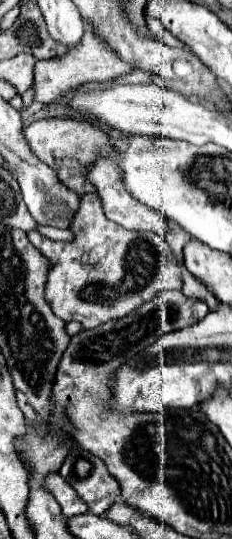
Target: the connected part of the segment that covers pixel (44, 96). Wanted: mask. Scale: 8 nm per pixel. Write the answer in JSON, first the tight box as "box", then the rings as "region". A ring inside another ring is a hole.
{"box":[32,27,132,103],"region":[[[86,27],[86,35],[82,37],[82,43],[78,43],[78,47],[74,47],[72,51],[66,51],[60,57],[36,61],[34,83],[32,83],[34,101],[54,103],[54,99],[58,101],[58,97],[62,97],[68,89],[80,87],[82,83],[110,81],[110,79],[116,79],[130,71],[132,71],[132,67],[128,63],[122,63],[122,59],[118,59],[114,55],[114,51],[106,51],[106,47],[102,47],[102,43],[98,43],[98,39],[94,39],[94,35],[90,35],[90,27]]]}

